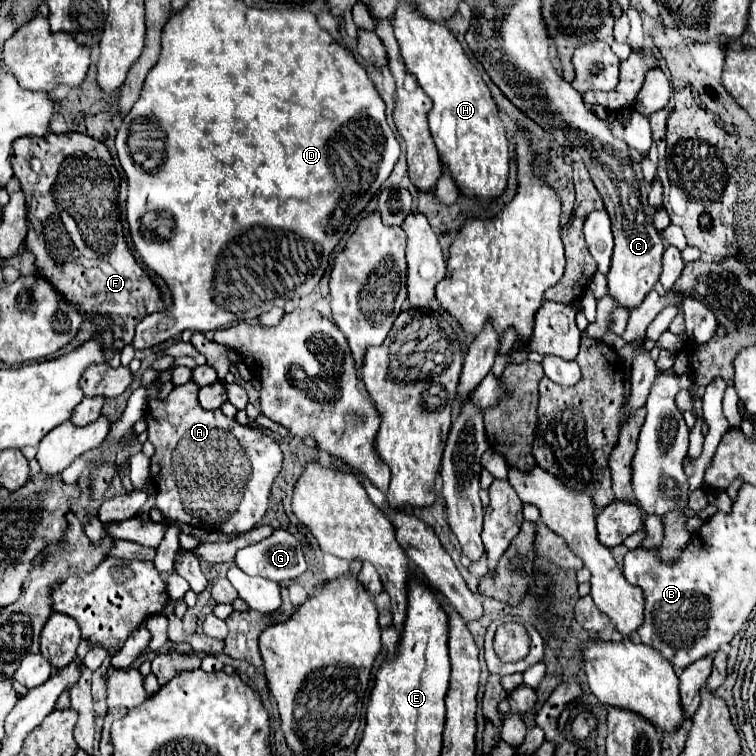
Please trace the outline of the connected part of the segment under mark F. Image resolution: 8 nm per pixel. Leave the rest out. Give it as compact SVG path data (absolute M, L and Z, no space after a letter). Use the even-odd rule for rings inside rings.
M78 132L68 134L46 134L42 138L18 138L12 146L10 156L14 176L18 178L26 208L28 208L28 236L26 248L36 256L36 268L44 278L52 282L52 286L66 296L68 302L76 304L84 314L106 314L116 322L114 332L114 348L124 348L134 338L136 324L152 312L166 310L160 302L160 294L148 274L136 264L132 252L124 242L124 232L120 224L118 212L118 170L112 162L108 148Z

